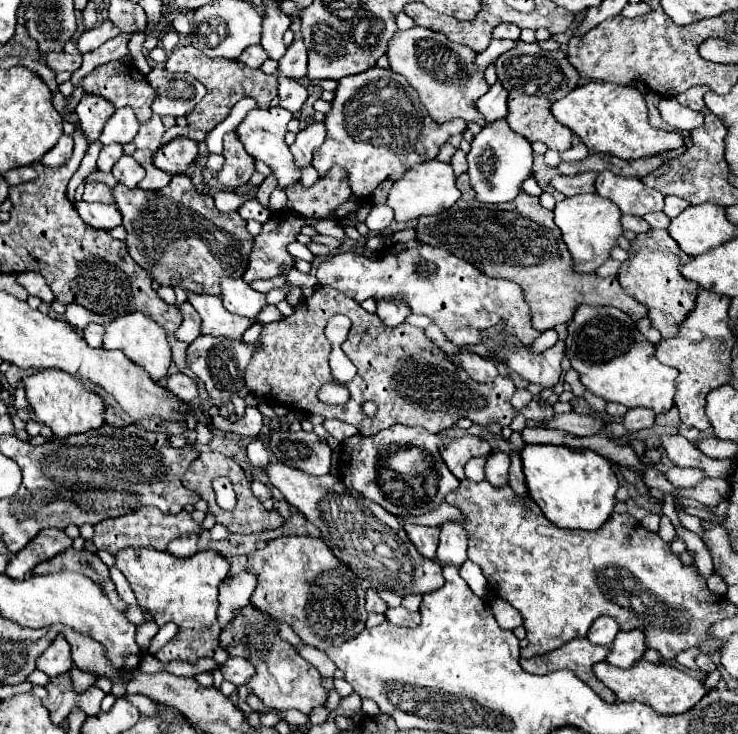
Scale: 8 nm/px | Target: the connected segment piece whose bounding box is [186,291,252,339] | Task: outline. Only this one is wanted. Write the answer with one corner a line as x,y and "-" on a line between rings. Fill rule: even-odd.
186,291
186,295
188,295
188,303
202,317
200,333
204,335
222,335
228,339
240,339
242,333
252,325
252,319
232,315
222,305
220,297
206,293
190,293
190,291

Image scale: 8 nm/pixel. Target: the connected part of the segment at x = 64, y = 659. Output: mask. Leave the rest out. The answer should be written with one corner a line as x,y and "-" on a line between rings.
58,635
52,645
44,651
44,655
38,657
36,667
44,671
48,677
58,677
72,669
72,657
70,657
70,645
64,639
64,635

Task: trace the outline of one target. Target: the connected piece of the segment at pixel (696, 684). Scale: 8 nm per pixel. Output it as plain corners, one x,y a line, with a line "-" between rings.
646,659
638,661
632,669
620,669
620,667
610,665
608,661
602,661
602,663
594,665
594,673
604,685
608,685
616,693
616,697
620,701
648,703
650,707
656,707
656,711
660,715
684,713
684,711
692,709
706,695
704,683
694,679
690,673
684,673
670,665
654,665

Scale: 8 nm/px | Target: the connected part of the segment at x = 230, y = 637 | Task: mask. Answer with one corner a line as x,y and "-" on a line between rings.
246,605
244,609
236,611
234,621
222,631
220,645
228,649
230,655
240,655
244,659
248,657
248,661
254,663
256,675
252,677
248,687
262,699
266,709
298,709
304,715
310,715
312,709
326,705
328,691
322,687
322,677
318,669
304,661
290,643
278,637
276,625
272,623
270,615
256,611
252,605

